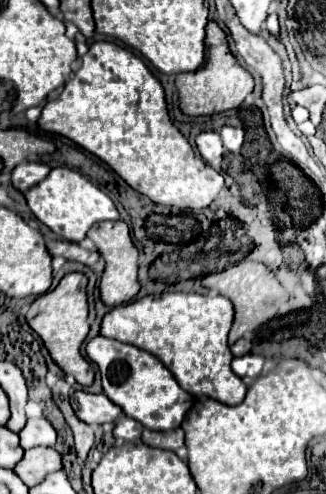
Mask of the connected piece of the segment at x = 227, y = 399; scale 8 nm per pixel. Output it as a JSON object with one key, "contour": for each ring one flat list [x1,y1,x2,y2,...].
{"contour":[[215,289,208,290,208,293,168,293,162,297,142,297,132,303,124,303,114,307,106,317,102,319,100,335,124,341,128,345,136,345,144,351,150,351,156,355,176,377,180,387,188,391,194,397,212,397,224,405,238,405,244,395,246,395,246,385,238,375,232,373,230,363,232,363,232,353,228,347,228,331,232,327,234,319,234,307,232,303,220,295]]}

